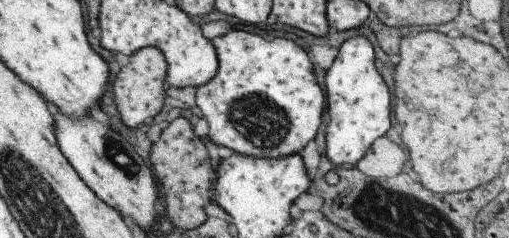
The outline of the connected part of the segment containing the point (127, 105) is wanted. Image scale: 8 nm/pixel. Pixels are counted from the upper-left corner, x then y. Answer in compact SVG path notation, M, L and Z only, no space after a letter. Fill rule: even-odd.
M146 46L130 56L130 62L121 68L112 89L114 101L122 121L128 127L140 127L148 117L154 117L162 111L164 98L167 96L167 76L168 62L165 55L154 46Z

